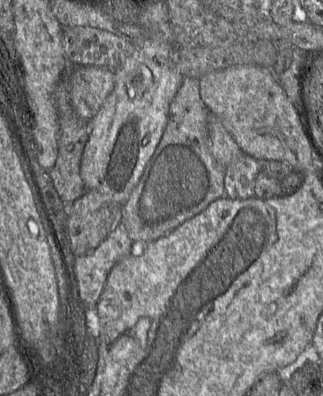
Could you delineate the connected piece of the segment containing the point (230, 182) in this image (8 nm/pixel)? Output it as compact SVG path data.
M242 153L226 168L224 197L230 199L249 199L255 197L255 181L261 170L261 161Z

